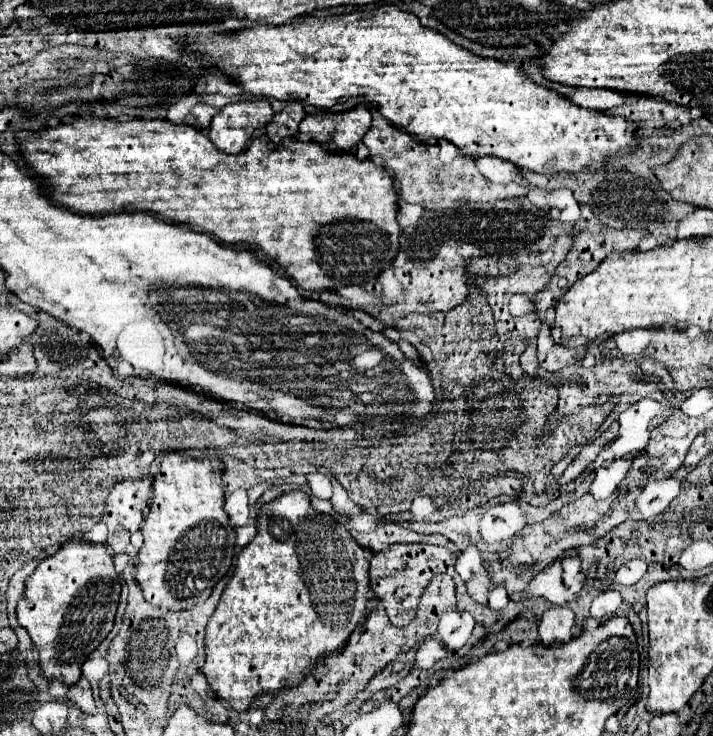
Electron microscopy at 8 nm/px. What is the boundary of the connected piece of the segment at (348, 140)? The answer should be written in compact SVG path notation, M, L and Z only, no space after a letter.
M357 106L345 112L317 112L301 120L299 130L309 134L313 142L325 150L351 150L363 138L371 126L371 114L367 108Z

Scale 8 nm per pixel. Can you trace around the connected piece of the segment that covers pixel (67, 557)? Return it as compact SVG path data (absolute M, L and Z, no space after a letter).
M81 540L65 542L55 556L45 558L27 578L25 594L17 602L17 622L29 632L39 652L39 668L49 682L63 682L65 686L73 686L79 682L83 662L113 628L119 592L121 592L121 578L117 576L113 568L113 558L107 554L105 546Z

